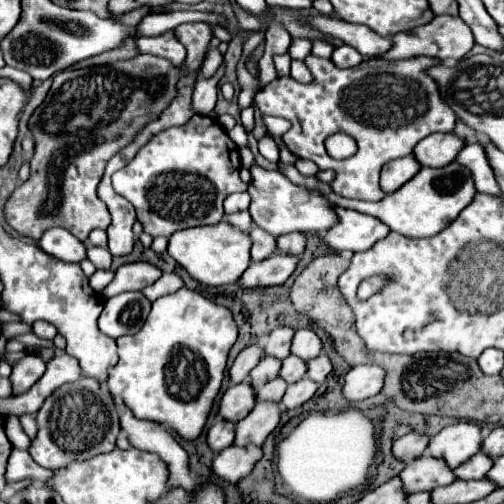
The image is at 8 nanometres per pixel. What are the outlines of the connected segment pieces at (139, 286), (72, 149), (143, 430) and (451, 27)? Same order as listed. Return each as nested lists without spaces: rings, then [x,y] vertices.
[[[131,262],[123,264],[115,272],[115,280],[105,288],[103,298],[111,298],[115,294],[127,292],[127,290],[143,290],[145,286],[157,282],[161,278],[161,270],[155,264],[149,262]]]
[[[181,24],[175,28],[175,35],[187,48],[187,60],[183,68],[175,68],[171,62],[151,56],[137,56],[133,60],[115,62],[111,66],[97,66],[97,68],[83,68],[83,70],[63,70],[55,74],[53,86],[45,98],[45,102],[33,112],[29,120],[29,128],[33,132],[35,144],[35,156],[31,160],[31,178],[21,184],[9,198],[5,206],[7,222],[21,232],[27,238],[39,240],[47,228],[67,228],[71,234],[75,234],[79,240],[87,240],[89,232],[95,228],[105,230],[111,224],[111,216],[107,206],[97,196],[99,180],[103,178],[103,168],[119,148],[125,148],[135,140],[139,134],[139,128],[145,128],[171,100],[177,92],[177,82],[187,72],[199,72],[201,64],[207,56],[209,42],[213,38],[213,28],[207,24]]]
[[[121,408],[121,430],[127,432],[135,448],[155,452],[161,456],[161,460],[167,462],[171,470],[169,488],[175,486],[183,486],[187,490],[193,488],[193,480],[189,476],[189,466],[187,466],[187,452],[161,424],[149,420],[137,420],[129,408]]]
[[[437,16],[433,22],[415,28],[411,32],[401,32],[393,40],[393,48],[383,54],[387,60],[401,60],[401,58],[415,58],[415,56],[429,56],[429,58],[439,58],[439,60],[459,60],[467,56],[475,44],[471,28],[459,18],[459,16]]]

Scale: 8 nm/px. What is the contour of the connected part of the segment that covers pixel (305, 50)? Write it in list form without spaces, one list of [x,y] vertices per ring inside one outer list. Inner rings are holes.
[[[295,38],[291,42],[291,48],[289,48],[289,54],[291,58],[299,58],[299,60],[305,60],[305,56],[311,52],[311,40],[307,38]]]

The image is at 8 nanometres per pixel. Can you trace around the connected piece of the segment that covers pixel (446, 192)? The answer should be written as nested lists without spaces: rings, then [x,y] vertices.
[[[279,162],[279,170],[293,182],[299,186],[307,186],[307,188],[315,188],[321,190],[323,194],[327,194],[337,206],[341,208],[351,208],[363,214],[371,214],[379,220],[383,220],[393,232],[399,232],[403,236],[409,238],[427,238],[427,236],[435,236],[439,230],[447,228],[447,224],[451,224],[451,220],[455,220],[455,216],[459,216],[459,212],[471,204],[471,198],[475,198],[477,188],[471,180],[471,172],[467,172],[467,168],[463,168],[457,162],[451,162],[449,166],[443,168],[421,168],[419,174],[415,174],[407,184],[403,184],[397,192],[387,194],[383,200],[379,202],[361,202],[361,200],[347,200],[337,196],[329,184],[319,182],[317,178],[303,178],[297,168],[293,164],[283,164]]]

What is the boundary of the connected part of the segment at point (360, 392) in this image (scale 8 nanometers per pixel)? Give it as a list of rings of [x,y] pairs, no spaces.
[[[361,364],[347,372],[343,394],[347,400],[365,400],[383,388],[385,370],[375,364]]]

